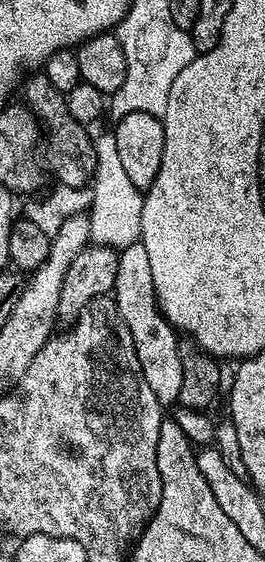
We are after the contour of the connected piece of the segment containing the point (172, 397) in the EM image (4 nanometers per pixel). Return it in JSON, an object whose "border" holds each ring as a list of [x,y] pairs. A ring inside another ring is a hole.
{"border":[[[141,241],[135,242],[120,251],[119,268],[116,270],[116,284],[113,299],[117,311],[123,317],[128,330],[135,340],[136,355],[146,377],[151,392],[162,406],[178,403],[179,391],[183,386],[183,364],[179,356],[180,342],[176,327],[169,322],[157,305],[157,293],[154,290],[151,260],[147,257],[147,246]]]}

